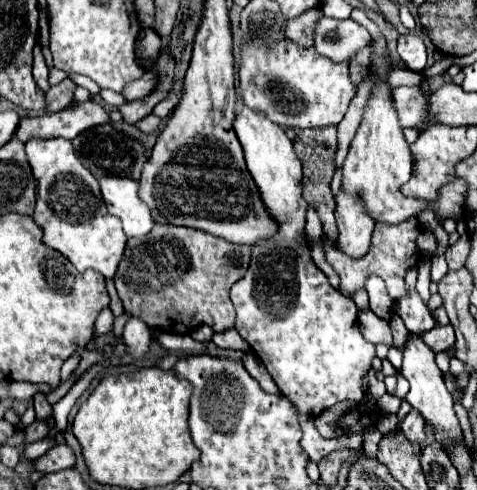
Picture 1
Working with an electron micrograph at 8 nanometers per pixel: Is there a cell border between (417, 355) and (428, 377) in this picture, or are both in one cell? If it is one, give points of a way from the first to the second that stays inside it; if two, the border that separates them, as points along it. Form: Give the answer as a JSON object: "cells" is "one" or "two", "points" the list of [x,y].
{"cells":"one","points":[[423,366]]}

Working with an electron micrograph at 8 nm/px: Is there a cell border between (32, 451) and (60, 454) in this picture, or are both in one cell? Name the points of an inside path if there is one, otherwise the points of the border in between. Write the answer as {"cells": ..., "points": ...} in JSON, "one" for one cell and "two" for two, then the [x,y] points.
{"cells":"two","points":[[33,461],[38,459],[38,457],[42,457],[48,449],[52,449],[56,444]]}

